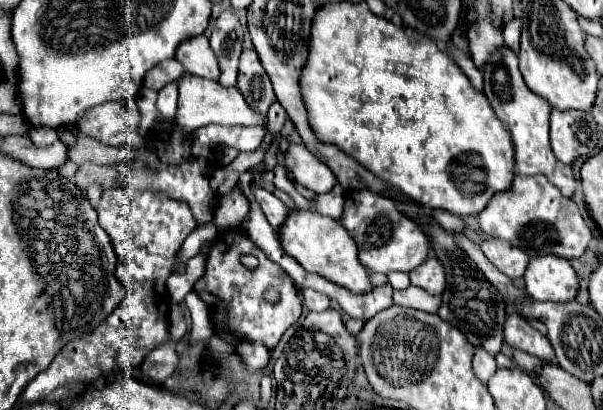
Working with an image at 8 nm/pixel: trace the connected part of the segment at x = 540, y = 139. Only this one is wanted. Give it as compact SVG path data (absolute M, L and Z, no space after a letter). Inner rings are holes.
M506 45L500 47L490 55L482 73L484 73L484 95L490 101L498 119L510 131L514 141L514 159L516 159L514 171L520 175L544 175L552 185L556 185L562 191L564 197L572 197L576 189L572 167L566 163L560 163L554 157L548 141L548 119L550 119L552 107L548 105L548 101L540 99L536 93L532 93L524 85L524 79L518 69L518 55Z

